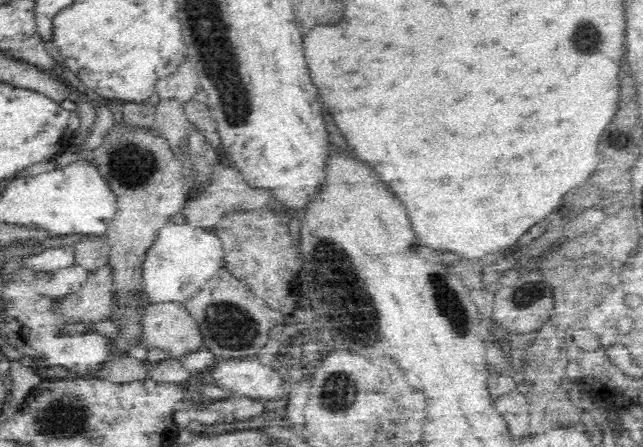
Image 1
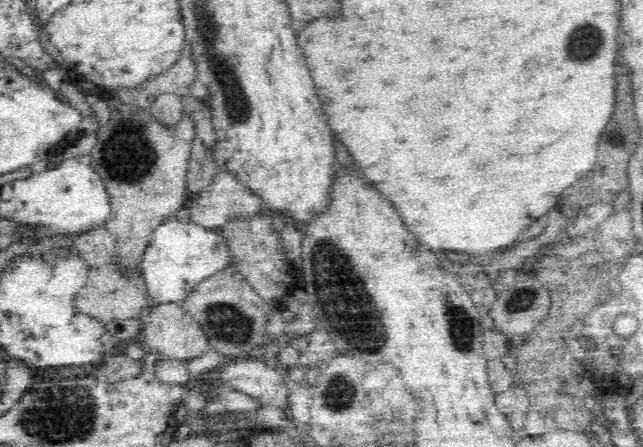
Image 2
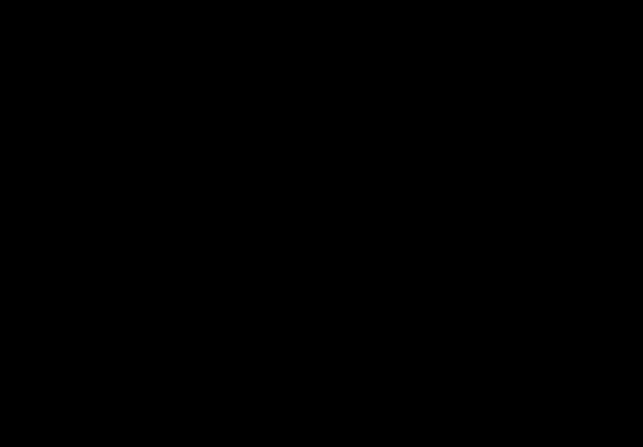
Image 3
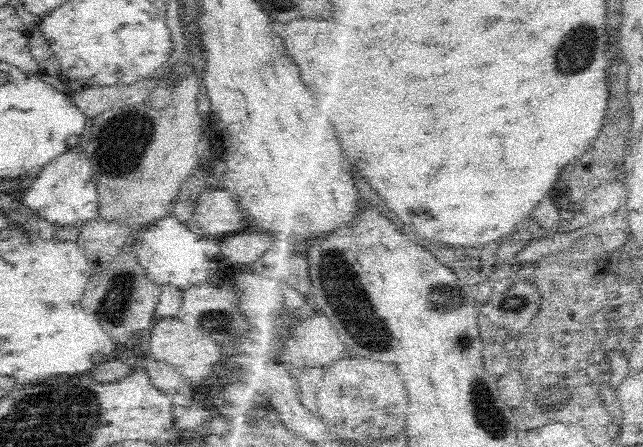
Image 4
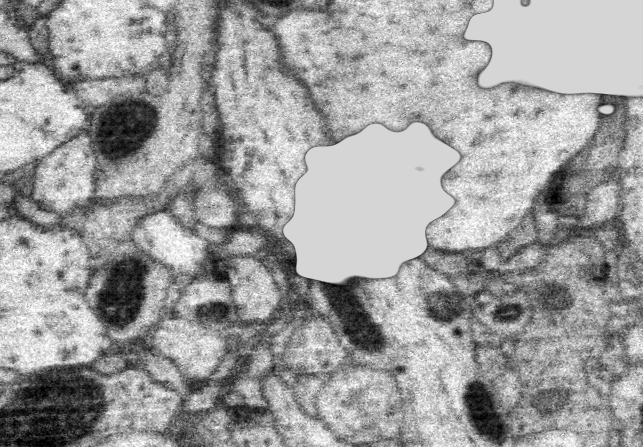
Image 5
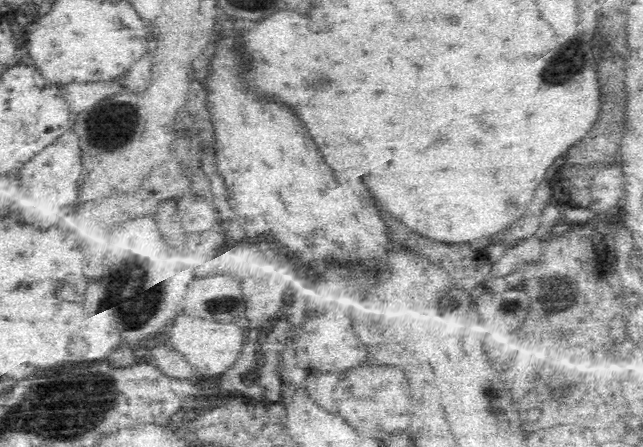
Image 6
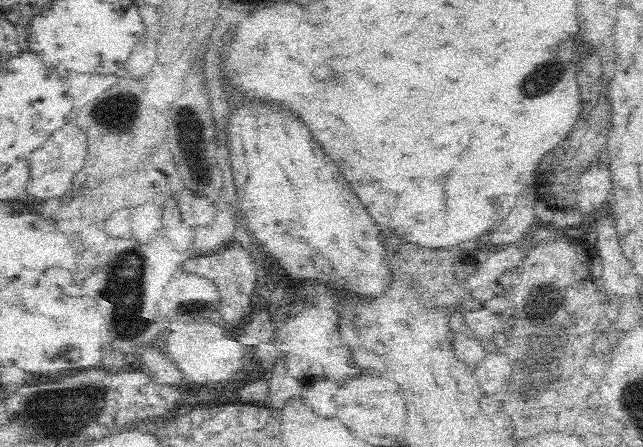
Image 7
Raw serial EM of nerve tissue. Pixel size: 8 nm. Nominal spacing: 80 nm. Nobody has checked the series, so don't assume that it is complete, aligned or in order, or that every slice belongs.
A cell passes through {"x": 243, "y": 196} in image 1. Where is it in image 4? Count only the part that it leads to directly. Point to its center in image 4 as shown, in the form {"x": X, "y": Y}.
{"x": 216, "y": 212}

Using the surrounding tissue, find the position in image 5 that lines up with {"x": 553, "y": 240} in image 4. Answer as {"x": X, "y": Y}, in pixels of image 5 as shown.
{"x": 551, "y": 246}

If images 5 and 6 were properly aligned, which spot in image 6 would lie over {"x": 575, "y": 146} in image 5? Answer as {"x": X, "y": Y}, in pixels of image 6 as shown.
{"x": 579, "y": 138}

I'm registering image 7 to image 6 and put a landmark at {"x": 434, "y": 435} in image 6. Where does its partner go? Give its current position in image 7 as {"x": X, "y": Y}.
{"x": 429, "y": 442}

